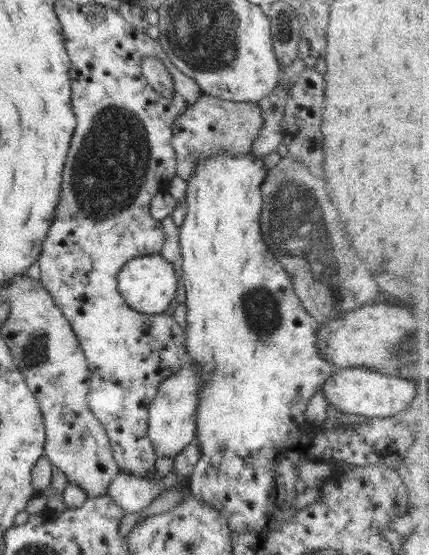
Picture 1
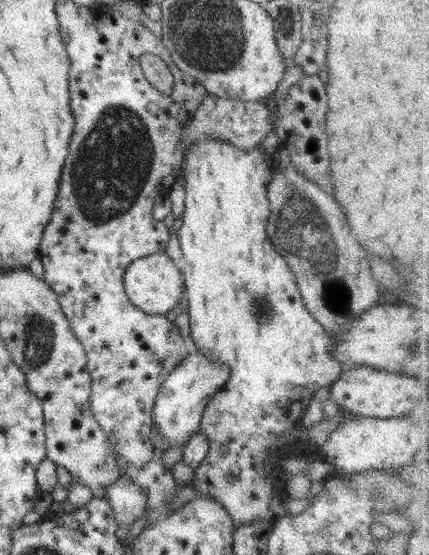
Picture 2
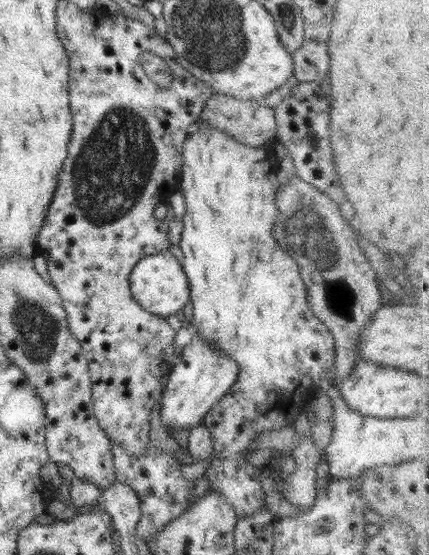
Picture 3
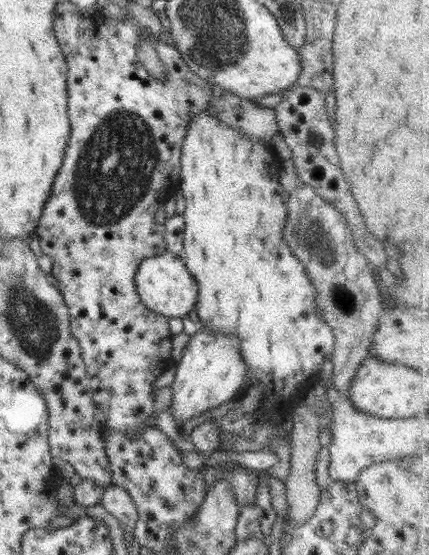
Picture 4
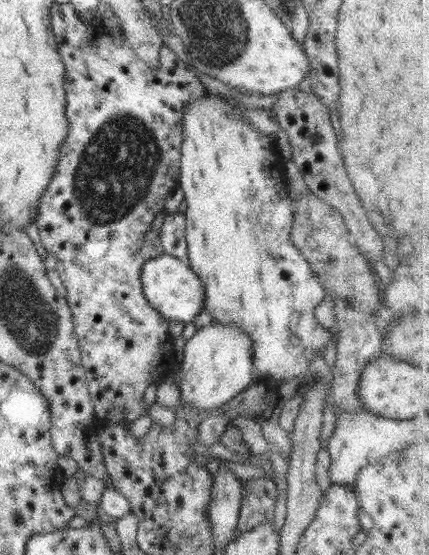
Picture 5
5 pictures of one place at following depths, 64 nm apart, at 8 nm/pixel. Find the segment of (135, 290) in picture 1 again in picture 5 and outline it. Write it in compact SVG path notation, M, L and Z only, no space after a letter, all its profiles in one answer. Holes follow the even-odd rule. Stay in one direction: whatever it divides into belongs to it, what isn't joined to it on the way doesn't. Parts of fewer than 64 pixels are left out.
M162 253L152 260L144 262L141 268L140 281L144 295L164 318L174 322L193 322L194 316L204 312L204 285L192 267L184 264L176 256Z

